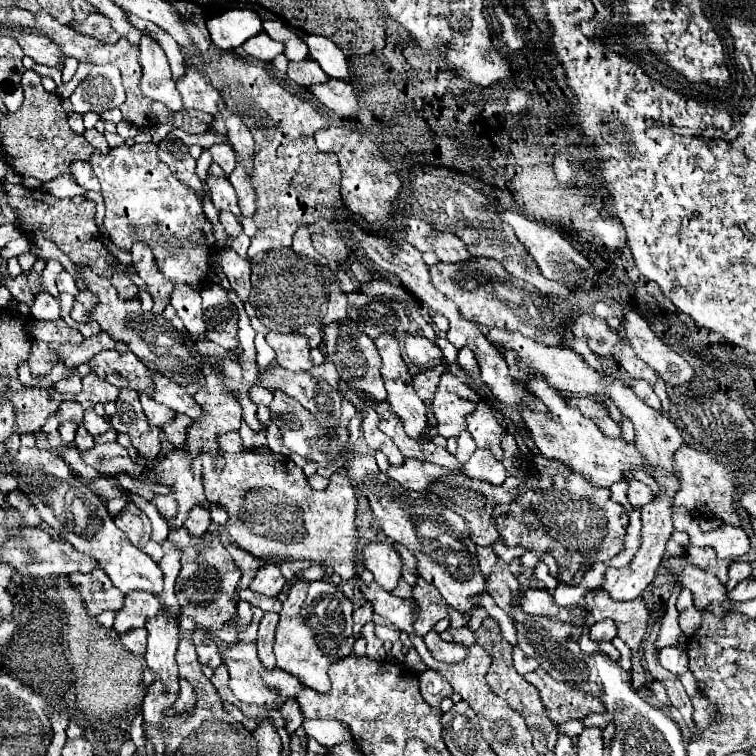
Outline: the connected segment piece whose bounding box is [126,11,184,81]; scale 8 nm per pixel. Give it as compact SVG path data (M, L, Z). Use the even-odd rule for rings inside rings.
M126 11L130 22L140 30L150 31L154 35L158 44L163 48L166 57L169 61L172 70L173 79L177 81L184 73L183 55L180 46L176 41L163 29L152 23L151 21L144 20L136 15L132 15Z

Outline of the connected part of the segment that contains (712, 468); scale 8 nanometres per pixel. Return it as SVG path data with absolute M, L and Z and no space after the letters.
M682 445L680 451L674 455L674 469L680 473L682 479L682 489L674 497L674 505L686 507L692 513L702 513L704 517L720 517L724 523L740 525L738 509L736 509L736 491L734 487L736 473L730 467L724 467L716 459L712 459L708 453L700 453L688 445Z

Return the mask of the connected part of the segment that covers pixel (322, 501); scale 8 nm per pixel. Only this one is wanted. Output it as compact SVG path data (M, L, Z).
M268 447L246 449L244 453L228 452L222 457L226 459L226 465L220 473L212 469L214 459L204 457L204 489L208 501L226 509L226 531L240 549L260 559L274 559L278 563L308 559L312 563L332 567L342 579L356 577L356 543L360 539L354 525L356 493L344 473L334 473L330 477L330 485L324 491L314 491L302 475L302 469L290 457L272 453Z

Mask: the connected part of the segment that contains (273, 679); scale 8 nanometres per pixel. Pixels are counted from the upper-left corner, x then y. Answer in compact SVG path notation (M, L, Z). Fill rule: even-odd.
M236 643L236 645L232 645L232 647L224 647L224 649L222 649L222 663L226 665L228 675L230 675L228 687L230 687L232 693L234 693L240 701L244 701L244 703L254 703L254 705L278 709L280 705L286 703L288 697L296 697L296 695L302 691L302 687L304 687L296 677L292 677L292 675L286 673L286 671L280 671L280 669L268 671L268 669L260 663L254 643ZM270 687L278 687L278 695L276 695Z

